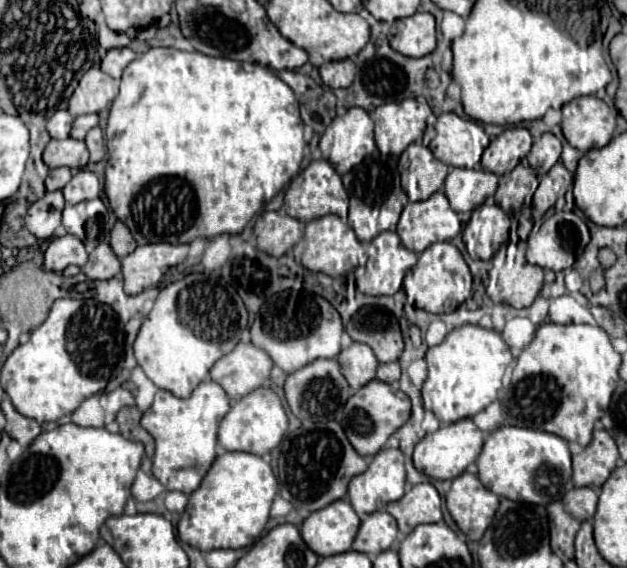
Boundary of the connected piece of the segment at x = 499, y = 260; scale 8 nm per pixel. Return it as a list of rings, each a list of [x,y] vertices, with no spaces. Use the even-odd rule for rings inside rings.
[[[502,246],[492,258],[492,270],[488,275],[485,290],[492,302],[506,302],[514,308],[530,306],[544,282],[544,272],[540,266],[530,266],[528,262],[518,266],[514,260],[508,260],[506,246]]]

